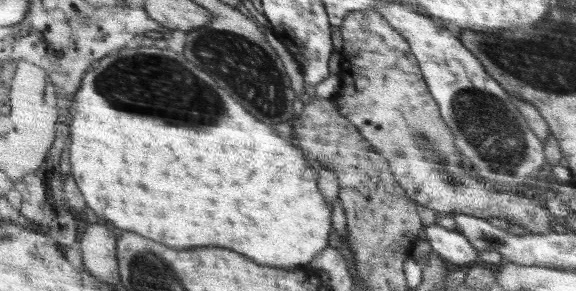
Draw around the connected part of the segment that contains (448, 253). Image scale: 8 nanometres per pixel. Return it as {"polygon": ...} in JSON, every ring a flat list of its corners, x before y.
{"polygon":[[432,224,426,227,423,237,430,243,432,250,438,252,446,262,472,265,478,260,475,246,472,246,472,242,456,230,448,230]]}

